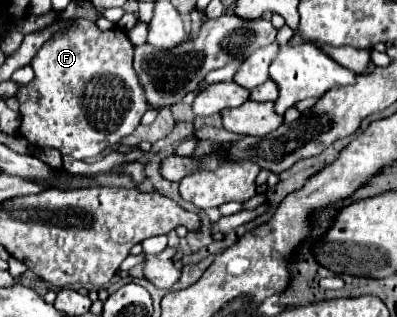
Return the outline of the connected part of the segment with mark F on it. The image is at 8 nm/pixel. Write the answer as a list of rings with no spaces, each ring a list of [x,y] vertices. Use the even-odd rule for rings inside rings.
[[[72,17],[68,23],[70,27],[66,27],[66,31],[52,35],[48,43],[42,45],[34,55],[30,63],[34,69],[34,79],[16,95],[22,117],[20,135],[26,137],[32,147],[52,147],[62,155],[88,161],[98,157],[106,147],[118,145],[122,137],[130,135],[140,125],[148,103],[144,99],[144,89],[138,81],[138,75],[132,67],[134,45],[130,43],[128,35],[118,27],[100,31],[94,21],[84,17]]]

